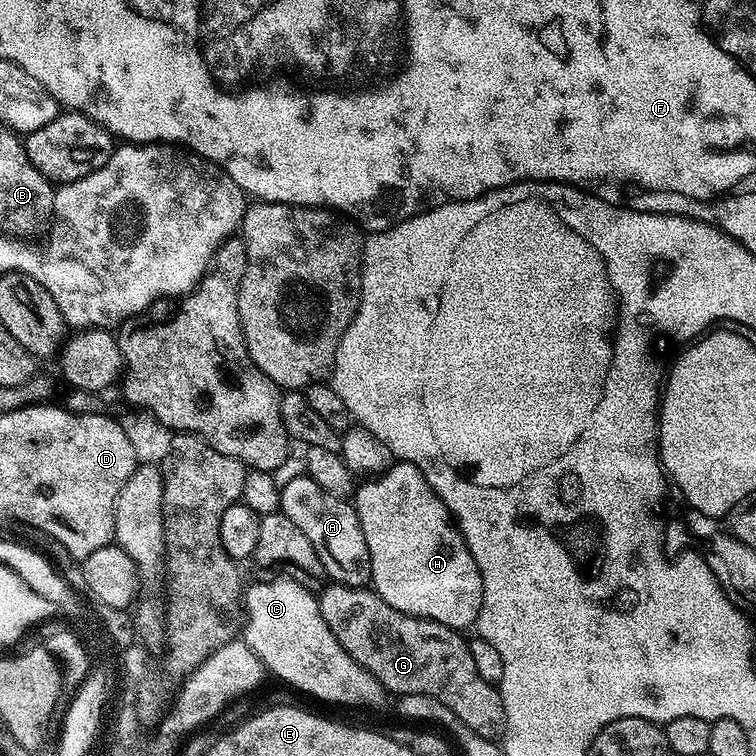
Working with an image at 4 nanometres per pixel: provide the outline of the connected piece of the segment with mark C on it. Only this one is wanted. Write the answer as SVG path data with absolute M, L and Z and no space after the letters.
M280 578L284 580L264 580L261 584L252 584L243 589L242 592L242 639L250 650L254 650L254 654L264 663L265 669L269 673L272 672L280 680L285 680L292 688L297 688L300 692L305 692L308 696L313 696L316 700L325 700L328 704L376 704L380 698L385 697L384 687L373 678L373 676L362 666L358 666L350 654L346 654L346 650L342 650L342 646L334 638L334 634L330 634L330 630L326 626L326 622L320 613L320 601L317 593L313 589L302 586L298 582L294 582L290 578Z

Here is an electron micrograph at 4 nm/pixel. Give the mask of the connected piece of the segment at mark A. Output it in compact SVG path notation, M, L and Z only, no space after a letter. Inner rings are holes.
M305 474L280 488L279 511L310 538L310 546L314 546L314 554L318 554L329 581L355 588L363 588L371 581L366 534L362 534L356 509L347 499L328 494Z

